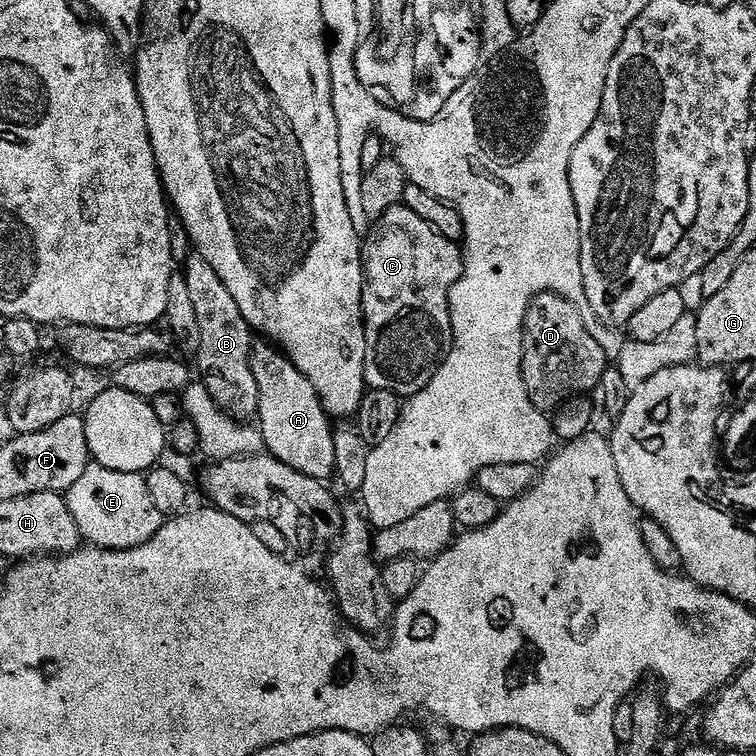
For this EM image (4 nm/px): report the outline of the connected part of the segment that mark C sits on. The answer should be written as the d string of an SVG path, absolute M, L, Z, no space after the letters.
M401 202L395 204L386 214L382 214L380 219L371 225L372 233L366 236L366 243L362 248L364 257L364 329L366 330L366 374L364 383L369 389L392 391L399 398L407 398L418 394L431 382L434 374L442 366L442 362L447 358L452 347L452 315L450 314L450 290L458 282L458 278L464 269L464 253L461 245L454 240L448 240L426 218L418 218L414 210L410 210L408 205Z

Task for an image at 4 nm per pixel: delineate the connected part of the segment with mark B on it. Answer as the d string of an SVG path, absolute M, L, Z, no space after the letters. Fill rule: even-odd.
M192 254L188 265L182 269L182 275L186 286L190 286L194 314L202 330L202 342L198 353L200 372L204 375L201 376L202 383L206 386L210 398L214 398L214 402L226 415L241 422L251 421L260 411L258 378L254 378L252 369L253 329L248 327L248 320L242 314L242 310L238 310L234 294L226 290L226 282L222 282L222 278L214 274L214 266L210 266L206 258Z

